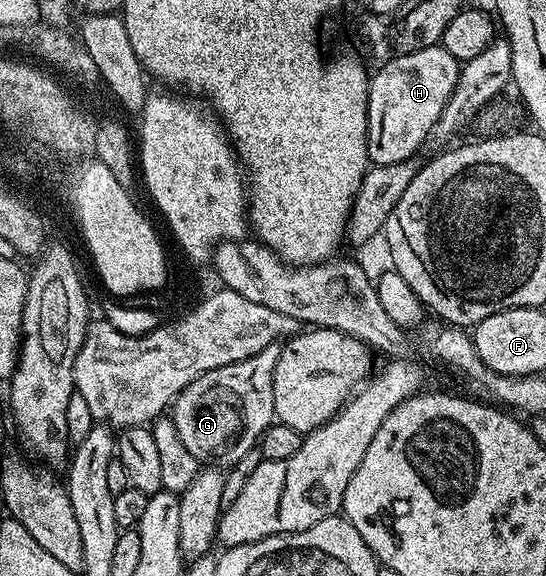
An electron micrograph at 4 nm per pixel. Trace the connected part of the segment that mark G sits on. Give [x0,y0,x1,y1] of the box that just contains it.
[173,341,282,468]

